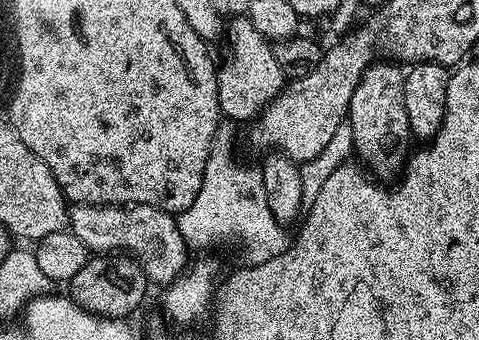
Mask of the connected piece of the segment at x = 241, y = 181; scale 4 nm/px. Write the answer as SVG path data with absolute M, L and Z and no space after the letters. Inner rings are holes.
M222 124L218 127L218 137L214 139L208 164L204 164L204 180L200 184L200 192L196 192L196 200L192 200L189 208L177 215L178 231L184 236L187 247L202 250L205 246L218 246L221 242L239 242L246 249L247 263L253 264L272 260L272 256L280 256L288 245L286 239L287 227L279 223L273 216L268 206L268 197L265 195L264 184L257 169L249 170L241 166L234 159L234 130L230 124Z

